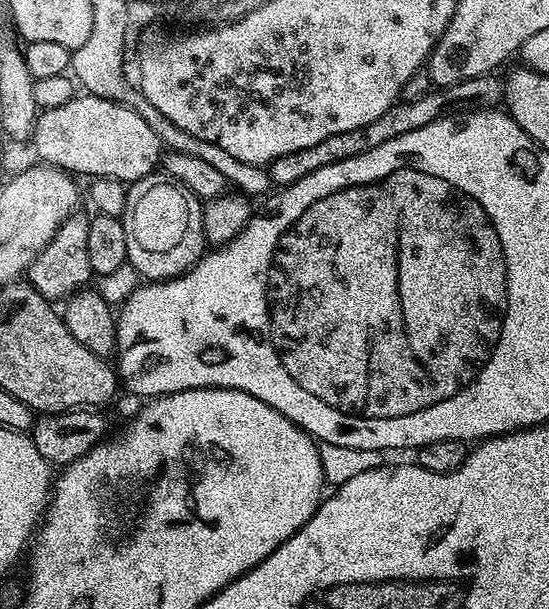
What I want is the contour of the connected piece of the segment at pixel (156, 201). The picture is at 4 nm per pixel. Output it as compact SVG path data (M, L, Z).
M155 171L133 182L126 190L126 212L124 224L128 239L128 255L126 260L129 268L134 268L147 282L170 281L181 273L187 273L195 265L202 254L207 252L208 242L202 226L203 202L199 201L184 183L162 171Z

